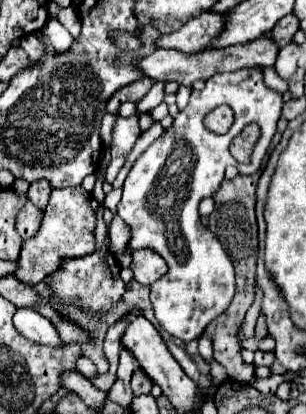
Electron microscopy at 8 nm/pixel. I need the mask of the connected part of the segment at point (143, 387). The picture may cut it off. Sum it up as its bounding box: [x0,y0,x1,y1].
[132,367,152,395]

